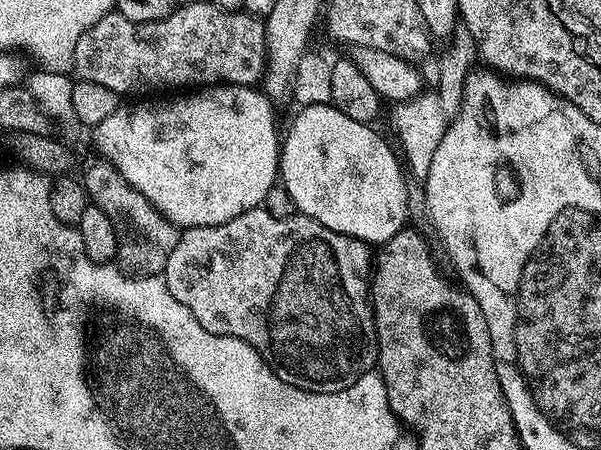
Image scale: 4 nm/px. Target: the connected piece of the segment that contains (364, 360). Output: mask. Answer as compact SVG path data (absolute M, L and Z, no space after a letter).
M257 208L226 224L187 227L174 244L162 277L170 296L186 304L206 332L250 344L278 380L310 392L342 392L376 366L376 325L370 301L373 261L373 251L362 239L331 231L299 212L277 220Z

